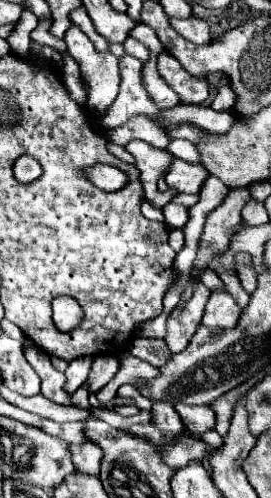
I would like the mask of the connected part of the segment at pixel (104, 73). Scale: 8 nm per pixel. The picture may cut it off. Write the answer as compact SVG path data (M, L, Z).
M70 24L64 34L64 42L68 46L70 56L80 62L82 80L86 84L88 94L88 110L104 114L118 94L118 58L112 52L96 52L90 38L76 24Z

